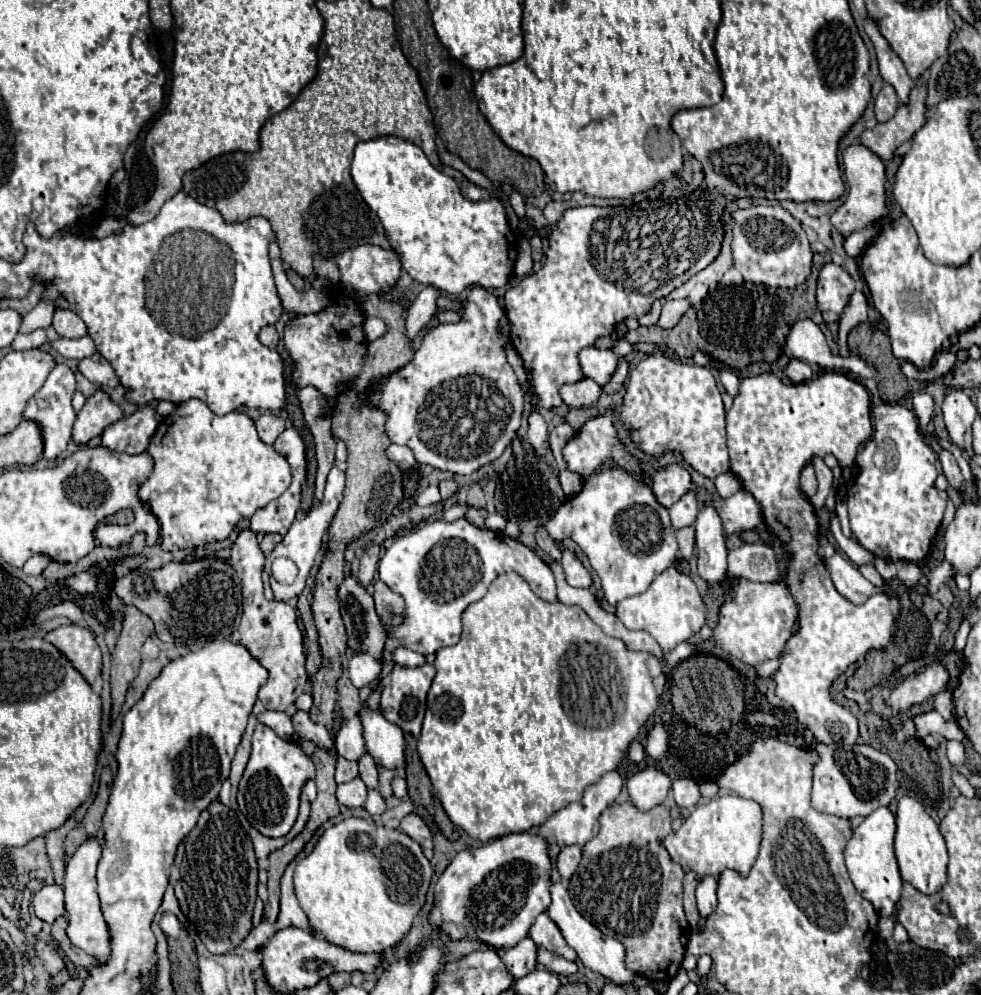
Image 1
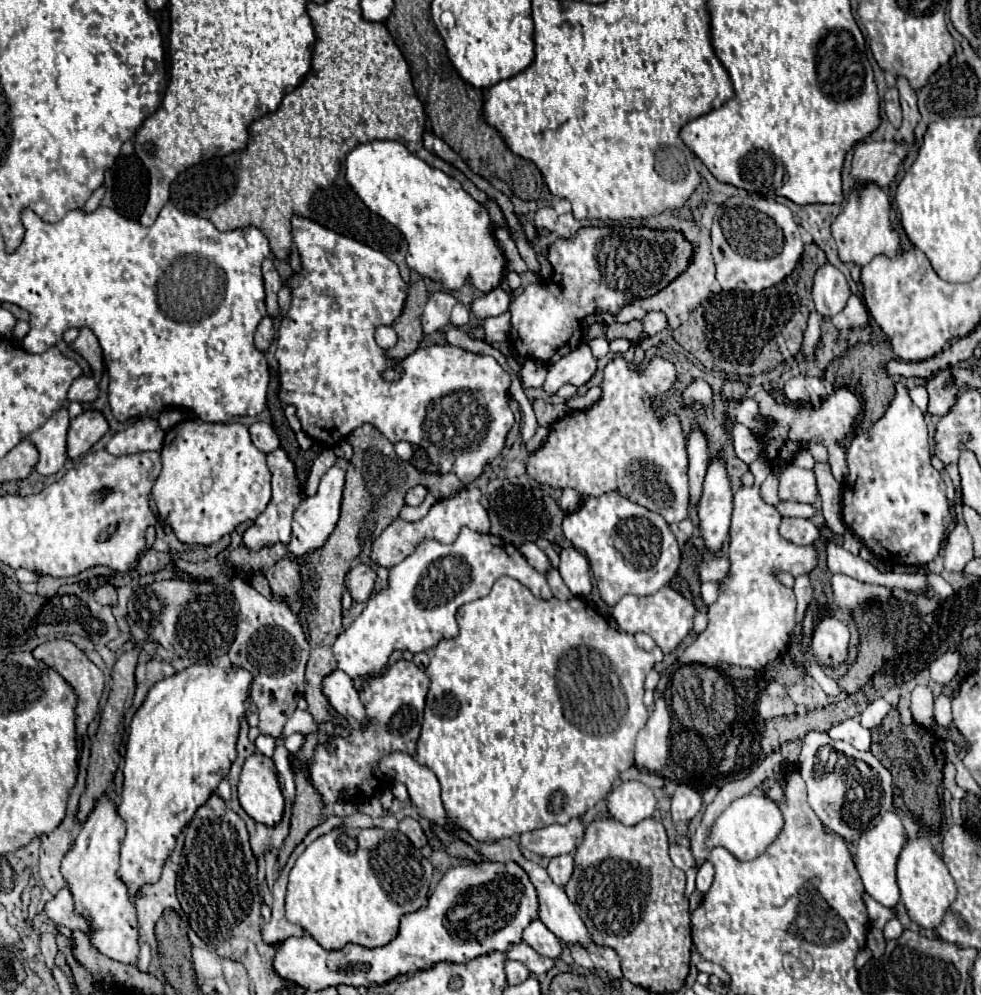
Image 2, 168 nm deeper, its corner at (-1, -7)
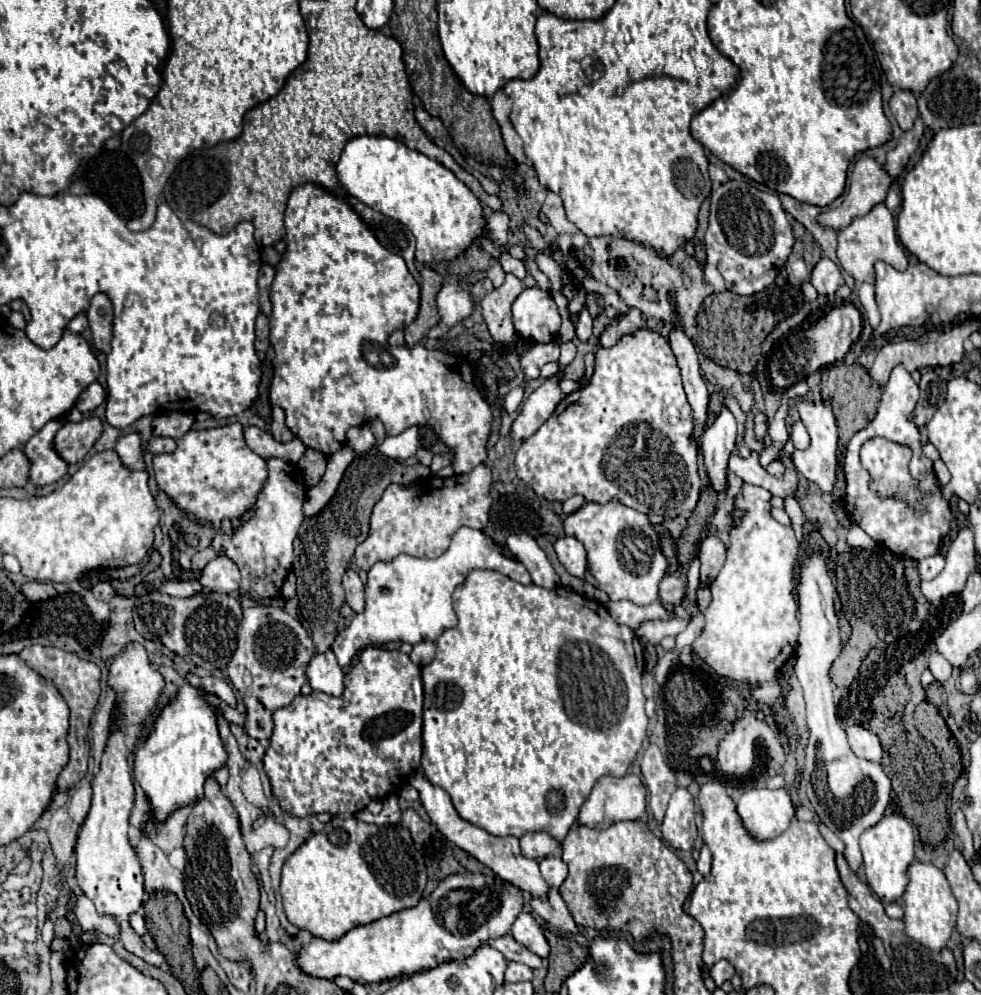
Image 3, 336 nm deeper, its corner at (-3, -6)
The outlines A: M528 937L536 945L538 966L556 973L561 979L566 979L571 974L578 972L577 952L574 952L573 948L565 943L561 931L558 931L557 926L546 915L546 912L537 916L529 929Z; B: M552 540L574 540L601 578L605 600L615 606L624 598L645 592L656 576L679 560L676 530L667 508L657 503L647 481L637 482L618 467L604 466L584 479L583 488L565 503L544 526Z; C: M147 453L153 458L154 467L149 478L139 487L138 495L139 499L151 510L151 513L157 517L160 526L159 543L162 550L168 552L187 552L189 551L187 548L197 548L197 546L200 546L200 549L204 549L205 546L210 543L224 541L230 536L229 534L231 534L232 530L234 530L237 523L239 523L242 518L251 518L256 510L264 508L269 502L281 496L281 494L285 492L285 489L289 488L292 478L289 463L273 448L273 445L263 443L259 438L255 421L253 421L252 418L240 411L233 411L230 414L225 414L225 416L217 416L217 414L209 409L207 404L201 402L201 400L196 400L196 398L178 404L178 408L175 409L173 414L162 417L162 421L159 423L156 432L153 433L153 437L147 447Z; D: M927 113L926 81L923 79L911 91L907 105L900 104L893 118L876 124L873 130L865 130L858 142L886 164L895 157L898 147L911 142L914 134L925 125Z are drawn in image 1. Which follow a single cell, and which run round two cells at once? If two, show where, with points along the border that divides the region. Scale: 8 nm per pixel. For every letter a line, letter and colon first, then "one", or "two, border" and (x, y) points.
A: two, border (536, 947), (545, 947), (567, 959), (575, 961)
B: one
C: one
D: one

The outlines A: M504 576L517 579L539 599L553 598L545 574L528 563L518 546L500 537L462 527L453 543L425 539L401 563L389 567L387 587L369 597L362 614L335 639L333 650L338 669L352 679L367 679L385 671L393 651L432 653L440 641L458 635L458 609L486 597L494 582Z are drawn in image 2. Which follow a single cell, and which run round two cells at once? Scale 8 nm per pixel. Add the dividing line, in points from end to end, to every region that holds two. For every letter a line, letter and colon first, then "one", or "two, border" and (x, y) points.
A: one

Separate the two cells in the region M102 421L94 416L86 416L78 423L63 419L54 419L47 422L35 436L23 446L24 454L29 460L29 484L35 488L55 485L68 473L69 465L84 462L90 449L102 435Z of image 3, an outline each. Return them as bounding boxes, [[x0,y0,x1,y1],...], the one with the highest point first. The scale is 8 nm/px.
[[52,416,102,465],[23,419,69,488]]

